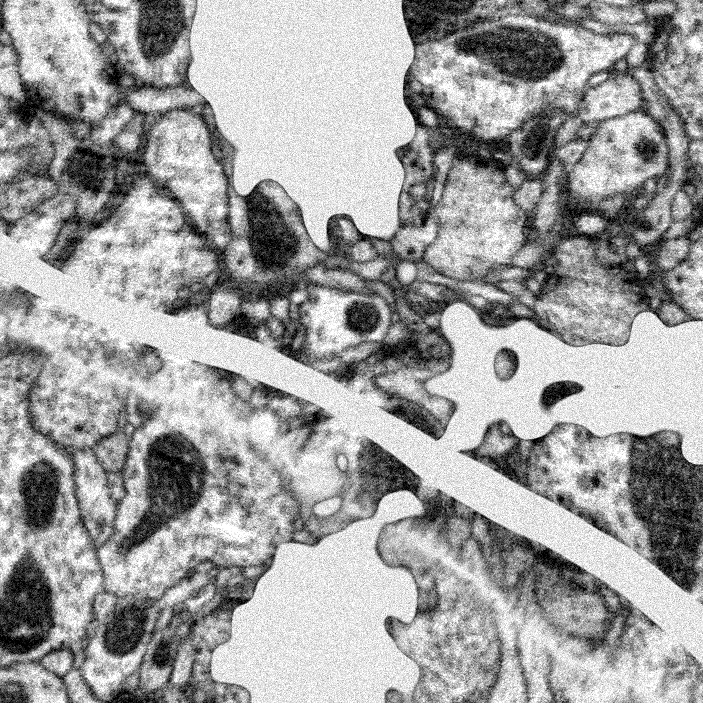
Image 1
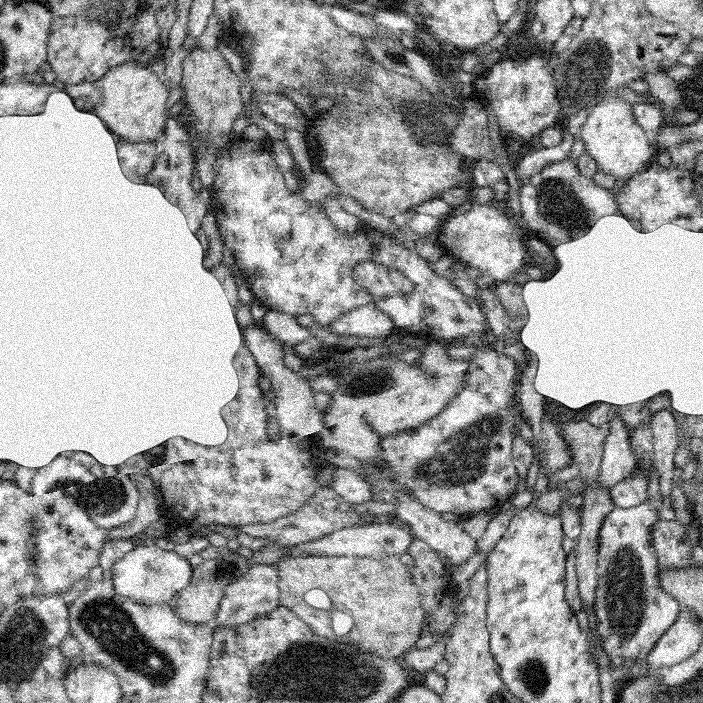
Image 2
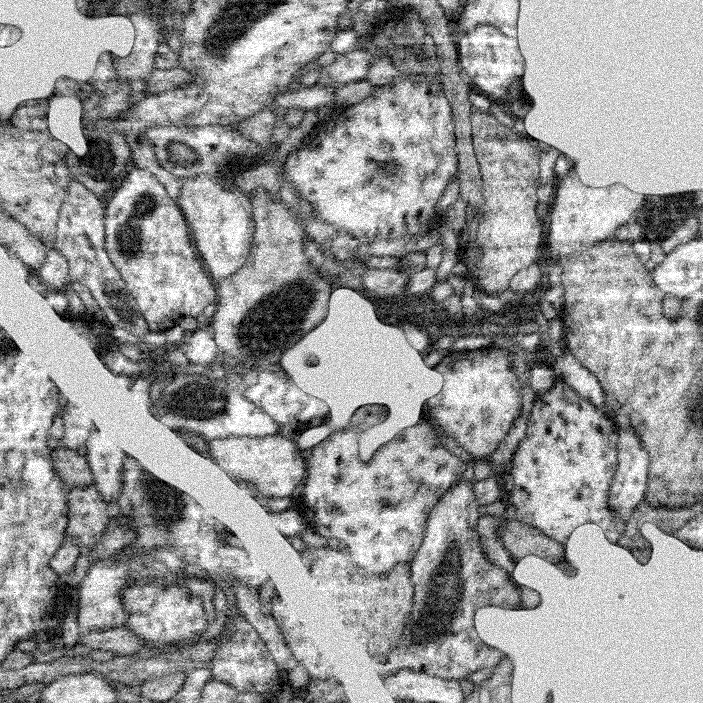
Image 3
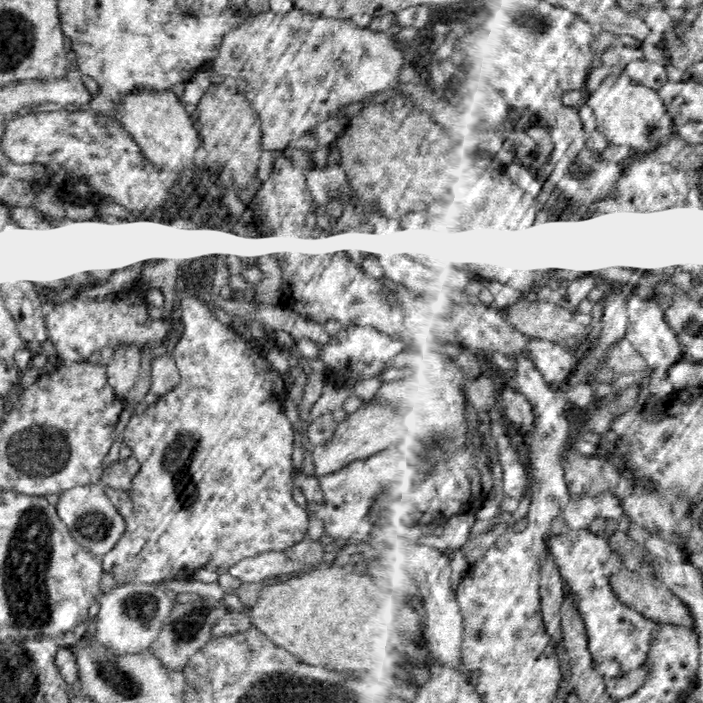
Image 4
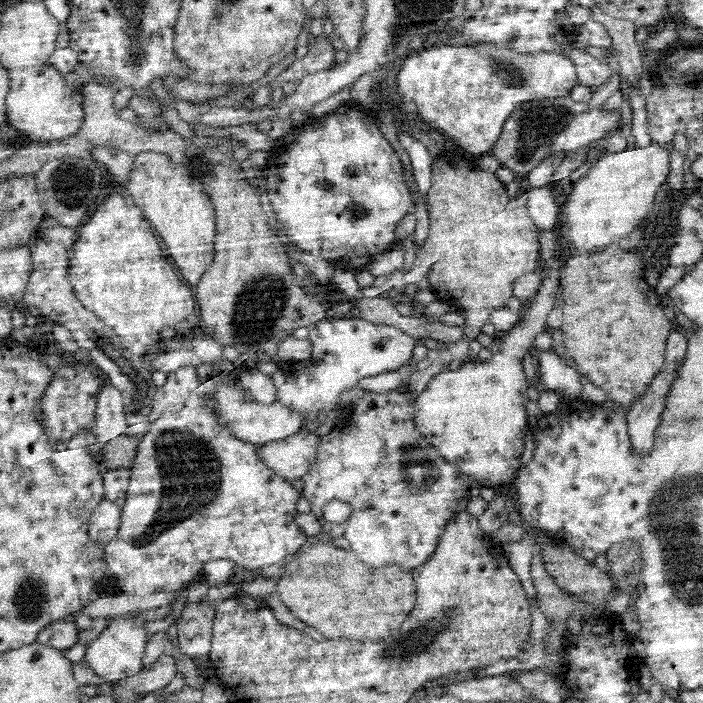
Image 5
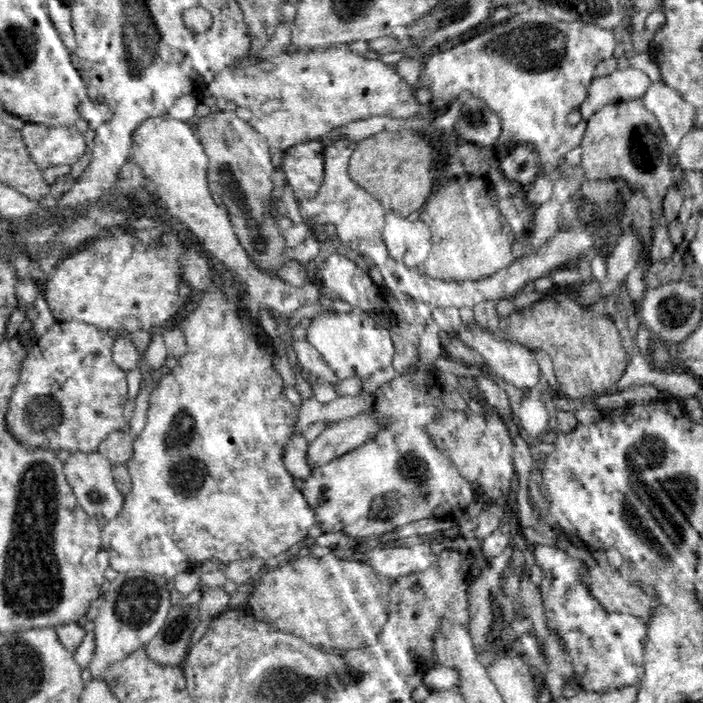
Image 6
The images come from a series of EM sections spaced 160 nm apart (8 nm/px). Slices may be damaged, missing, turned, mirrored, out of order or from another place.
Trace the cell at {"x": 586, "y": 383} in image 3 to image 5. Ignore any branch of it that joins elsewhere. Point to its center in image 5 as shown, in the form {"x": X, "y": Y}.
{"x": 554, "y": 374}

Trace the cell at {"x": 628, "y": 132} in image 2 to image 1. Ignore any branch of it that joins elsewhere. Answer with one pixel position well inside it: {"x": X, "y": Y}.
{"x": 626, "y": 151}

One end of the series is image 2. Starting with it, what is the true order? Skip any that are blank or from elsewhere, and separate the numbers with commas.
2, 4, 6, 1, 5, 3

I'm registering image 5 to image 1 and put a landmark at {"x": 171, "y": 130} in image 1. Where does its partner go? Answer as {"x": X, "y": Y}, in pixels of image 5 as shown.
{"x": 148, "y": 159}

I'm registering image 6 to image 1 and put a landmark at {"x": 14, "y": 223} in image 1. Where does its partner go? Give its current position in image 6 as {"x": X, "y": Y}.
{"x": 12, "y": 224}

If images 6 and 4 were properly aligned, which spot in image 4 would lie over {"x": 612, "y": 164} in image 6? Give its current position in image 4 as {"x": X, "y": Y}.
{"x": 621, "y": 148}

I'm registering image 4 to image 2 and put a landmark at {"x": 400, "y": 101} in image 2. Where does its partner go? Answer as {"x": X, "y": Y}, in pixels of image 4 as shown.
{"x": 405, "y": 82}

